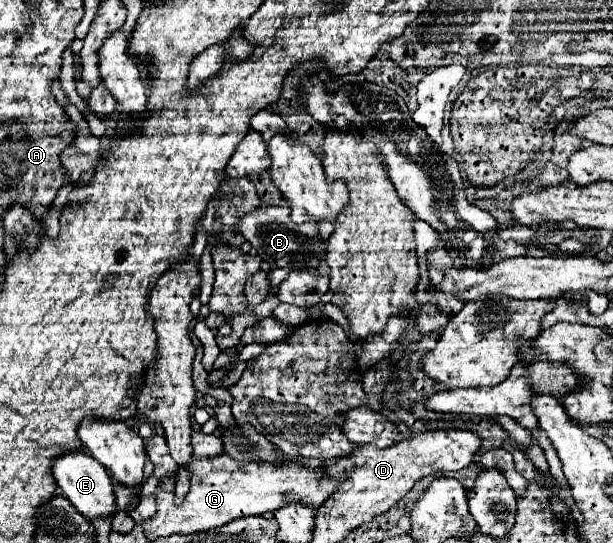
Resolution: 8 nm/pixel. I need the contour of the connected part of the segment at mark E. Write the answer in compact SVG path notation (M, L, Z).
M84 448L70 450L70 452L64 452L64 454L56 456L52 460L52 476L54 476L60 492L88 520L108 516L108 514L116 512L116 502L114 502L116 496L114 496L114 490L112 490L112 478L108 474L108 470L100 462L96 462L96 458L92 458Z

